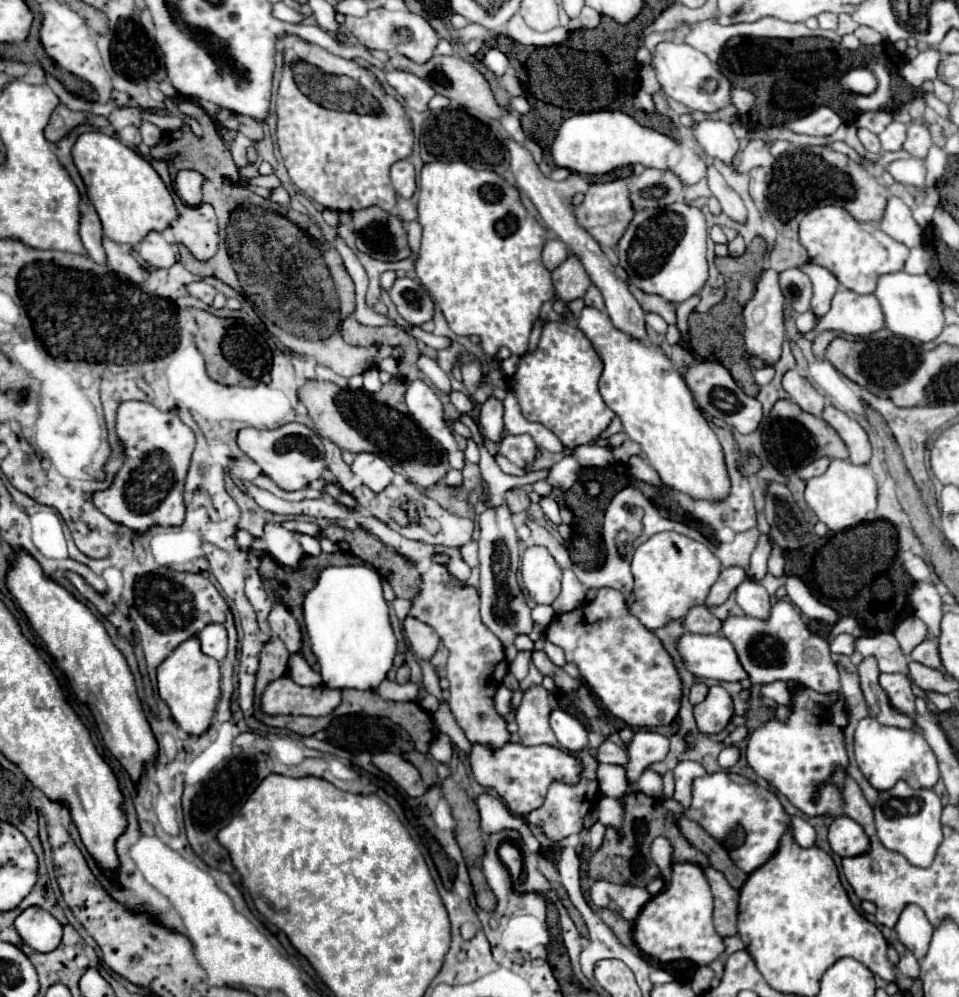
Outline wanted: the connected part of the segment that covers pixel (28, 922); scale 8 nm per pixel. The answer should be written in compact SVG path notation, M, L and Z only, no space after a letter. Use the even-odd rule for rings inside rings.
M39 906L23 910L15 920L15 928L25 944L37 952L51 952L61 942L61 924Z

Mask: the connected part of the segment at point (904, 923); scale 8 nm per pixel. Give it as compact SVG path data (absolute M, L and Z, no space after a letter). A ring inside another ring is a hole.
M909 904L903 910L895 926L899 940L915 954L917 960L923 960L923 954L927 954L927 946L931 944L933 930L935 928L931 926L931 922L927 922L927 916L923 914L923 910L915 904Z

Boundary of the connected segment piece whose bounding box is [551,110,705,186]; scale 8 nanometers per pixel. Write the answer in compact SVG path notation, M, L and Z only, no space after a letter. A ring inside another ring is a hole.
M599 110L599 112L575 114L567 118L557 132L557 138L551 146L551 154L555 166L581 174L607 174L615 168L635 166L645 162L647 168L671 170L673 174L679 174L685 186L697 184L705 176L705 160L697 152L685 148L683 144L677 144L665 134L642 126L635 118L619 110L615 112Z

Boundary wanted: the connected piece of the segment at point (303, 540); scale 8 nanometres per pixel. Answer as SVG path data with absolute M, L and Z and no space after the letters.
M297 534L297 540L299 544L303 546L303 550L311 556L317 556L321 552L321 546L319 546L319 538L317 536L307 536L307 534Z

